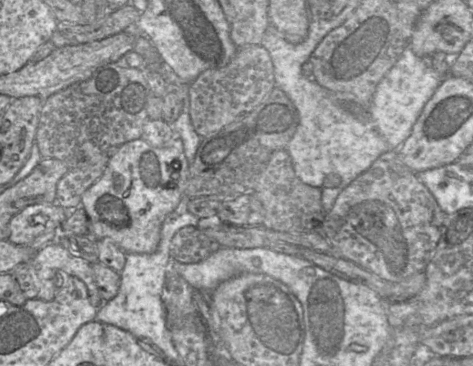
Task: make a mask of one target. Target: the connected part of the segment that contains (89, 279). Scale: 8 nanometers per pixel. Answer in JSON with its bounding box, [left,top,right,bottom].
[29,242,107,309]

